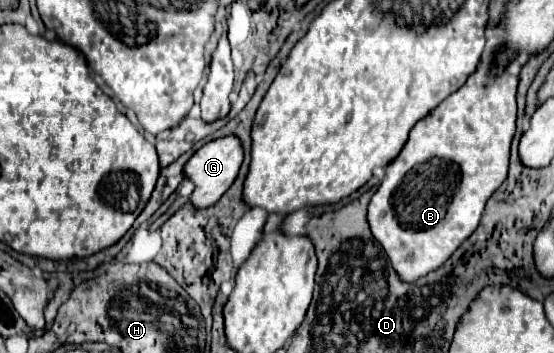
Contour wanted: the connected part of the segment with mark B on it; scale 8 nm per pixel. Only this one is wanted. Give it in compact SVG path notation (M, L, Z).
M488 49L468 81L412 127L408 143L386 167L386 175L370 199L368 223L372 235L384 247L402 281L416 281L418 277L438 269L460 247L460 243L474 233L486 201L506 179L510 141L516 131L518 77L512 75L508 67L502 75L490 75L494 51L498 49Z

